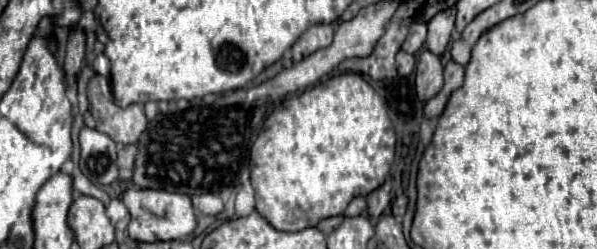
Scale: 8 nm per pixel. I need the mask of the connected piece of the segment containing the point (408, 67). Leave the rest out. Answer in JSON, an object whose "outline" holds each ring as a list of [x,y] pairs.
{"outline":[[[399,50],[397,52],[397,70],[401,76],[409,76],[415,70],[415,56]]]}

